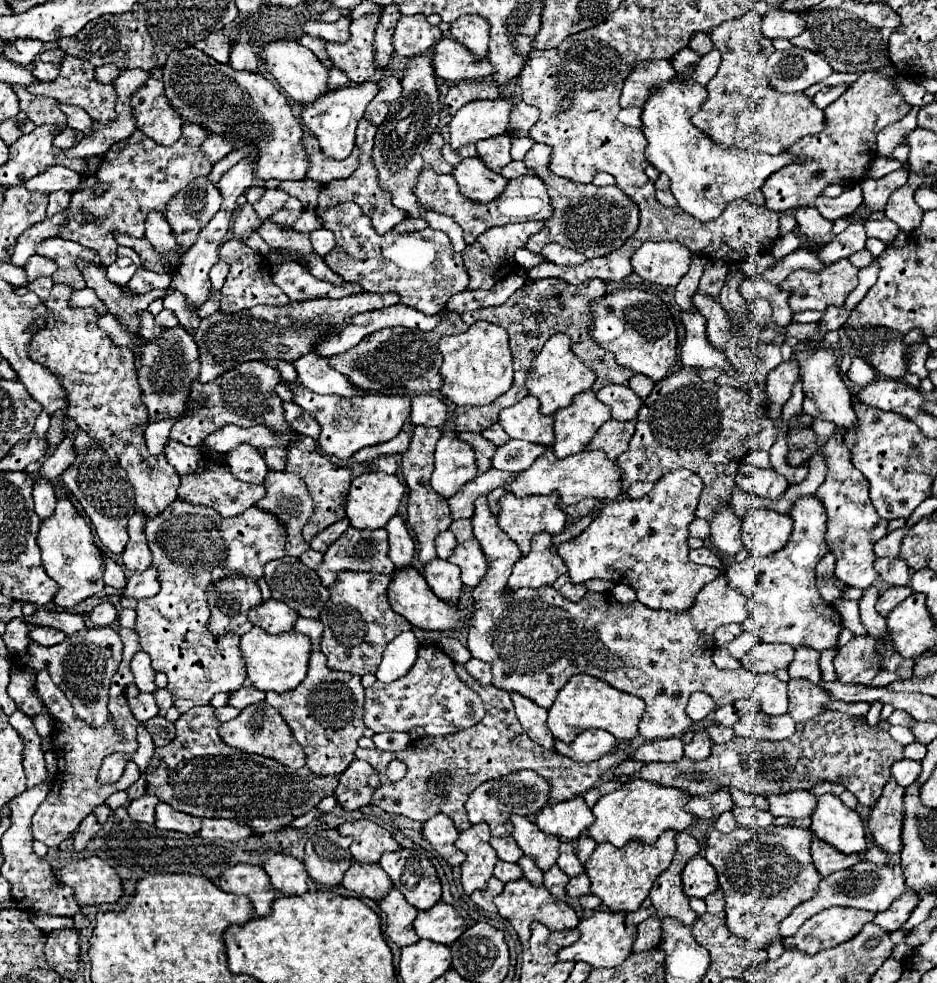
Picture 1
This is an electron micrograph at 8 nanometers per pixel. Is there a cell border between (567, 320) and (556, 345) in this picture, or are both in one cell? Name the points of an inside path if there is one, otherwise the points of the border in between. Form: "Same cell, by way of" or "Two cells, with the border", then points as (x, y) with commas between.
Two cells, with the border (528, 373), (531, 362), (538, 356), (547, 340), (558, 333), (569, 336), (573, 352), (589, 368)

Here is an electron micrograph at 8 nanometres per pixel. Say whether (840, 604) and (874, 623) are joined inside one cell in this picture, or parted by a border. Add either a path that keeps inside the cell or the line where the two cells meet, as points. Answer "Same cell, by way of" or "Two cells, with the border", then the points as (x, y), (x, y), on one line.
Two cells, with the border (858, 601), (860, 608), (860, 619), (863, 623), (863, 626), (866, 628), (866, 633)

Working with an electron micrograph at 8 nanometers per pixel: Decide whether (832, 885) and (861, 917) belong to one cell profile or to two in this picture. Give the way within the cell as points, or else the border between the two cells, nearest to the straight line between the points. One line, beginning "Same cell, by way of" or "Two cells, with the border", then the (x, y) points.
Two cells, with the border (783, 938), (794, 936), (797, 930), (808, 919), (811, 919), (811, 916), (822, 912), (825, 908), (851, 907), (876, 913)

